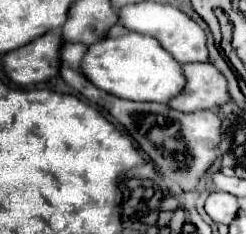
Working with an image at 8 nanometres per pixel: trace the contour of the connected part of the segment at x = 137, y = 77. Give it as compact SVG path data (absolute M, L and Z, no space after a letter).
M129 33L115 39L107 37L91 45L83 59L83 71L89 75L89 81L103 91L131 101L169 103L185 89L187 83L183 65L169 55L169 51L165 51L157 39L141 33Z

